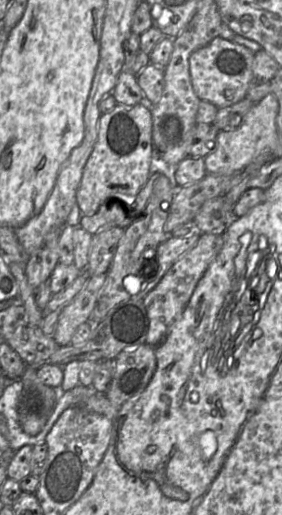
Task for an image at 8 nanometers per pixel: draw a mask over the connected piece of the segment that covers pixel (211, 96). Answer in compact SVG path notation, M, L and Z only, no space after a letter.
M221 37L194 51L189 58L189 71L193 90L200 100L214 104L218 109L245 99L254 79L254 52Z

